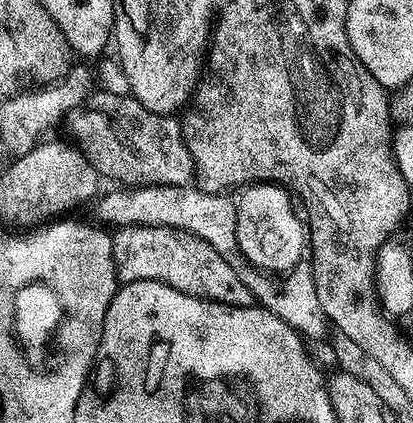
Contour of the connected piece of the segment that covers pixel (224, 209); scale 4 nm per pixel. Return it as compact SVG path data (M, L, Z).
M199 186L187 187L128 187L116 189L109 195L101 194L95 200L96 215L109 228L117 229L130 226L154 226L169 228L173 231L185 231L208 242L218 251L226 264L234 269L253 294L255 302L265 311L274 313L286 325L290 325L307 340L324 339L330 335L330 324L322 305L318 301L318 293L314 289L314 277L311 266L301 265L293 268L279 278L269 272L260 270L244 256L235 236L235 198L227 194L211 195L200 190Z

